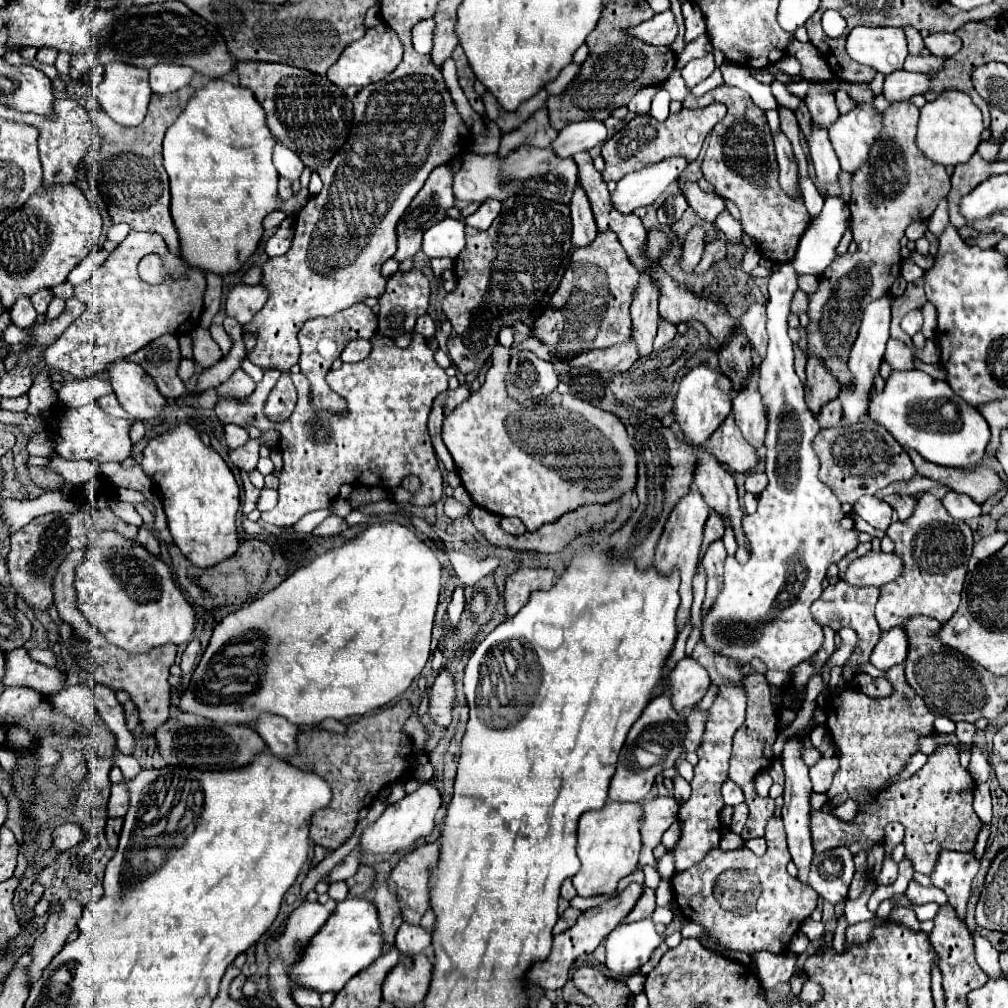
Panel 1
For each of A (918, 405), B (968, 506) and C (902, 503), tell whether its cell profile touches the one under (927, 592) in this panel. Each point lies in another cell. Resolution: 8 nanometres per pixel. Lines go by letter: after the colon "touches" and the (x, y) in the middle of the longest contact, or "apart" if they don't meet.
A: apart
B: touches (951, 514)
C: touches (911, 514)

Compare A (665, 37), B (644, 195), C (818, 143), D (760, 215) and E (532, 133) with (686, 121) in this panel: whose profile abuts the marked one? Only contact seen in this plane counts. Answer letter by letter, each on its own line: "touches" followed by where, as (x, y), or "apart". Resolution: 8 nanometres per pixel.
A: apart
B: touches (653, 164)
C: apart
D: touches (707, 106)
E: apart

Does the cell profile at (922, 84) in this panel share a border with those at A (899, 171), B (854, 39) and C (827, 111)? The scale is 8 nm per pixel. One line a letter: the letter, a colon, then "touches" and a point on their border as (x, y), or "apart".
A: touches (901, 100)
B: touches (894, 71)
C: apart

